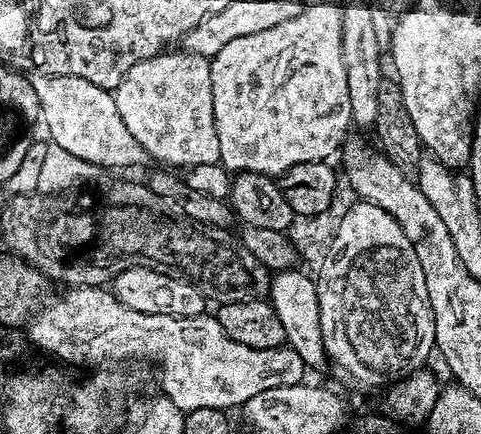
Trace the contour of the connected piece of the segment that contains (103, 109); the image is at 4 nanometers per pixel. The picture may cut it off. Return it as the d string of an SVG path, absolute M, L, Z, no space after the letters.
M34 72L29 75L29 79L32 88L36 88L38 109L45 123L48 124L49 141L53 145L64 148L64 152L72 152L72 156L80 160L88 160L100 168L106 169L107 166L112 172L119 172L129 165L145 167L151 161L150 154L142 147L140 140L136 140L136 136L132 136L128 128L124 128L120 120L120 108L116 108L116 100L111 91L72 75L44 75Z

